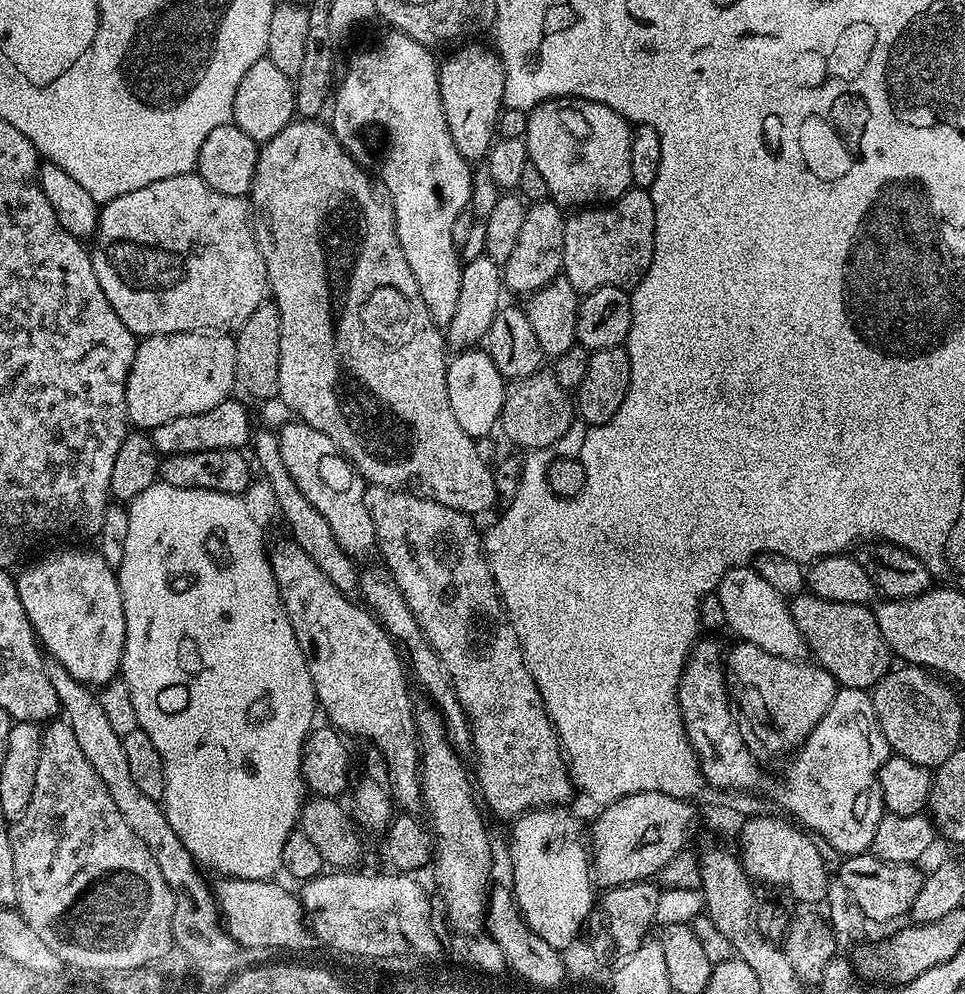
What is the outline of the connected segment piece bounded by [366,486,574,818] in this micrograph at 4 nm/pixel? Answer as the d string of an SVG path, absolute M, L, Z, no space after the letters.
M375 486L368 488L368 493L366 494L366 506L370 510L370 518L374 518L374 530L376 531L376 548L378 549L378 553L380 552L380 556L382 559L383 567L387 568L388 573L392 575L392 580L394 583L400 587L400 593L404 595L406 598L406 602L410 606L410 610L414 614L414 618L418 622L418 626L420 627L420 633L423 634L424 639L427 640L429 646L435 650L438 654L438 658L442 662L442 666L446 670L446 674L448 675L448 681L452 683L452 688L456 692L456 697L458 698L458 702L462 706L462 710L464 711L465 716L468 718L468 723L470 725L470 748L473 748L476 751L476 760L480 765L477 768L474 768L474 780L478 785L479 795L482 797L484 795L484 800L488 803L487 811L489 813L497 812L500 816L509 816L509 818L515 818L517 816L524 815L525 812L531 812L533 808L555 808L557 806L567 805L569 802L568 799L571 798L572 792L574 793L574 785L572 783L572 774L568 771L568 761L564 754L564 749L560 746L560 736L556 732L555 726L552 724L551 718L548 717L548 712L544 708L544 703L542 702L542 694L538 690L538 686L534 682L534 678L530 674L530 670L526 666L526 662L524 661L524 655L522 654L522 650L520 649L520 643L518 642L518 634L514 634L514 626L510 622L510 618L508 617L508 611L504 608L504 600L500 596L500 591L498 590L498 586L494 582L494 574L490 570L490 566L488 565L488 560L484 557L484 546L482 543L482 532L481 529L476 529L476 524L471 515L466 512L459 512L458 510L450 510L450 506L442 506L438 502L434 502L433 500L428 500L425 496L415 496L413 492L401 492L399 488L377 488Z

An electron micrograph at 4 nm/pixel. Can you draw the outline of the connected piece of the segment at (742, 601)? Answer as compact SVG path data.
M755 567L731 568L716 587L714 594L718 602L722 602L727 627L733 628L743 643L753 644L766 650L766 654L774 654L787 660L800 660L805 655L806 645L798 626L794 626L789 601L782 594L778 594L774 586L767 584L766 578L757 574Z

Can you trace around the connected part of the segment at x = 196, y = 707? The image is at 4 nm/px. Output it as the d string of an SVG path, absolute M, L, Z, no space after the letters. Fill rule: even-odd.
M155 482L148 489L138 494L137 497L134 497L127 505L127 509L130 527L126 529L126 550L122 550L122 562L118 569L118 579L120 581L120 589L122 590L122 606L126 614L126 642L124 643L124 653L120 659L120 672L122 673L124 683L129 688L130 699L134 704L134 714L137 715L140 729L146 734L150 734L150 742L154 742L154 747L158 750L158 754L162 754L164 759L164 769L166 770L166 790L164 791L164 799L162 801L164 813L170 822L170 826L174 826L174 834L178 834L178 838L182 838L182 846L186 846L186 850L190 850L190 854L196 859L196 863L205 869L213 868L214 871L220 872L216 874L219 874L221 877L233 876L243 880L273 879L277 875L275 872L279 873L281 871L284 862L282 858L282 846L289 834L297 827L300 819L300 810L306 799L304 774L302 772L302 754L304 753L306 738L314 727L312 719L315 718L316 712L318 716L318 705L314 682L310 678L310 670L306 666L306 658L298 646L298 638L294 638L294 630L290 626L290 618L286 614L284 603L280 597L280 587L272 573L272 561L269 553L266 551L266 544L264 548L264 532L260 529L260 524L256 521L255 514L248 509L248 504L244 501L244 498L231 496L225 492L215 492L214 490L179 488L178 486L170 486L163 482Z

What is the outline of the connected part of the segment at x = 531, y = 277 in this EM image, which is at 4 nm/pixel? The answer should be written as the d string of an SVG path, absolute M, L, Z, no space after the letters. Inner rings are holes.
M551 199L537 200L527 205L526 222L518 233L514 254L502 265L505 289L510 293L531 294L561 275L564 266L564 222L561 205Z

